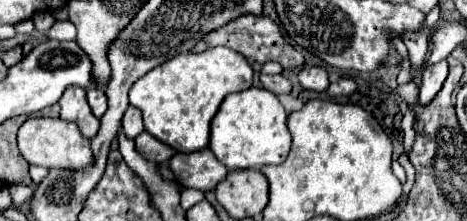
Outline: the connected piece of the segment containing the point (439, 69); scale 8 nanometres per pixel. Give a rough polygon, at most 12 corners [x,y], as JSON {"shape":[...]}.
{"shape":[[446,61],[424,69],[420,105],[426,107],[448,77]]}

